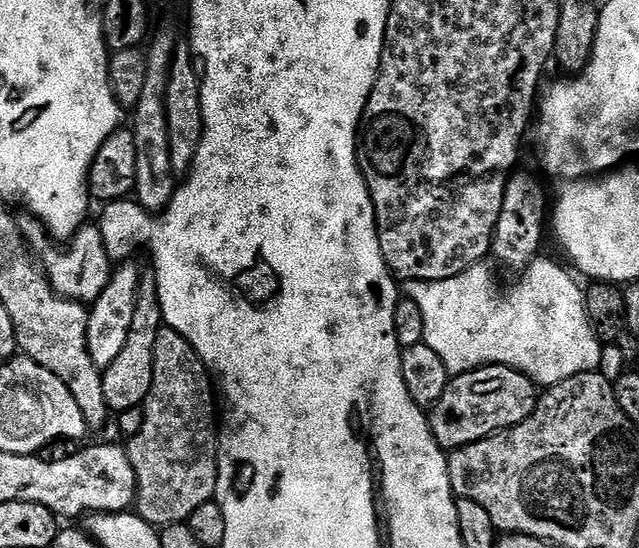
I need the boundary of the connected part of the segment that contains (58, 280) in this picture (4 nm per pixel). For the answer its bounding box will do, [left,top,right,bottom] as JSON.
[16,214,114,305]

